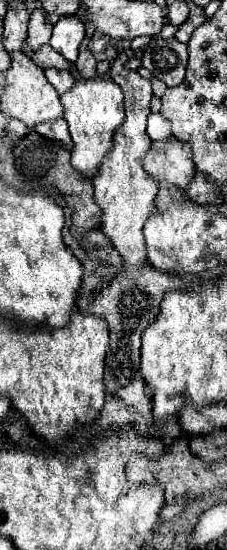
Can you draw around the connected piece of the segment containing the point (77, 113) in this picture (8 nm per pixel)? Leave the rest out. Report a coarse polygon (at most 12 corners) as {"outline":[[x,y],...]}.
{"outline":[[110,78],[60,96],[72,166],[92,178],[124,120]]}

